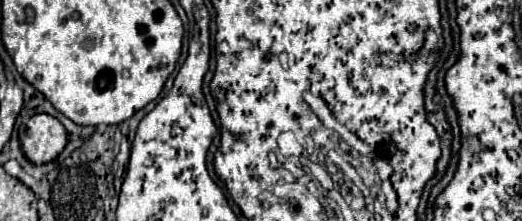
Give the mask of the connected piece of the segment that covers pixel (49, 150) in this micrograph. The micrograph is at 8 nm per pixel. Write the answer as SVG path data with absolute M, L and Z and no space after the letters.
M34 114L20 128L20 144L32 164L52 162L66 146L68 132L50 114Z

